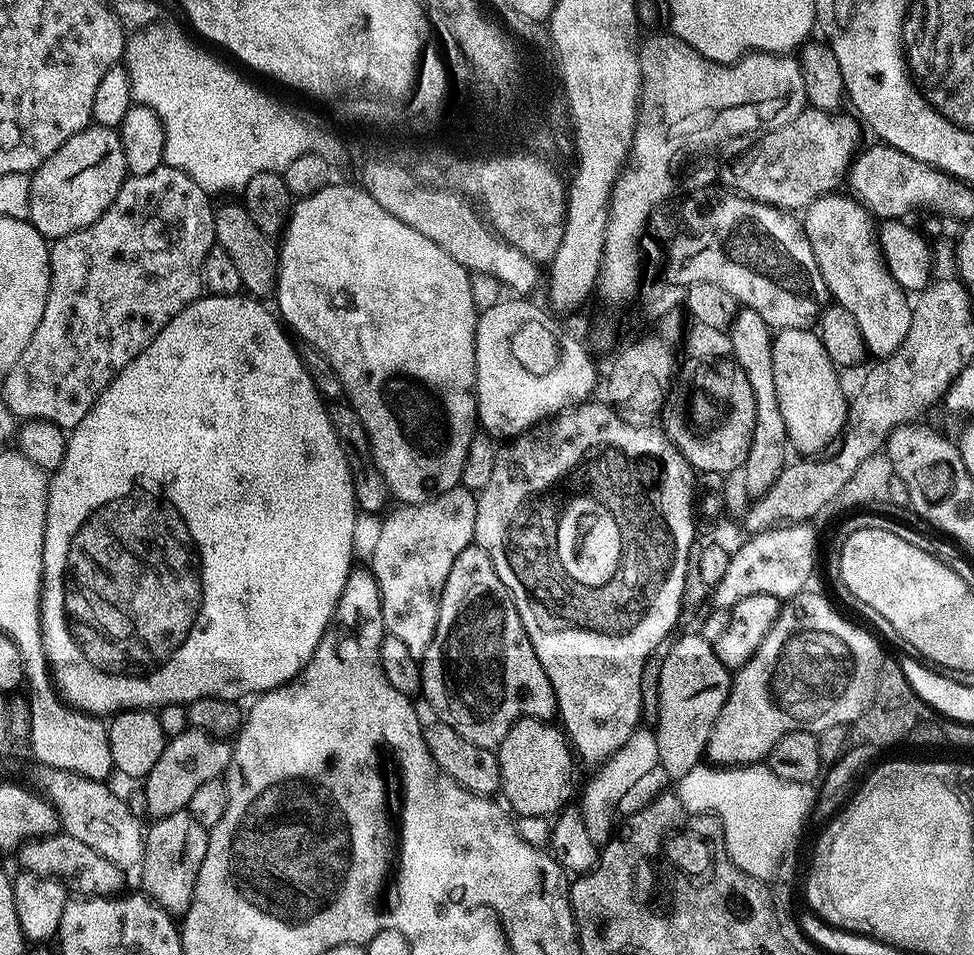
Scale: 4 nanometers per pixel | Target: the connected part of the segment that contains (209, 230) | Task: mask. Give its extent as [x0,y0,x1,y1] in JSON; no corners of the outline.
[2,166,216,430]

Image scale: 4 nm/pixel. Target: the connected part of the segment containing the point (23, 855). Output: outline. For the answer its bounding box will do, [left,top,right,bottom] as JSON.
[17,832,126,896]

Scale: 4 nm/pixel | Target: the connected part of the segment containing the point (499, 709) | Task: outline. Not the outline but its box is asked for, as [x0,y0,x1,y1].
[419,546,557,749]

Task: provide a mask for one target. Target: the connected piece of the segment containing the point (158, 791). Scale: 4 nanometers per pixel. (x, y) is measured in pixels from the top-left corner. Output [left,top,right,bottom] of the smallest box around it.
[142,728,232,818]

